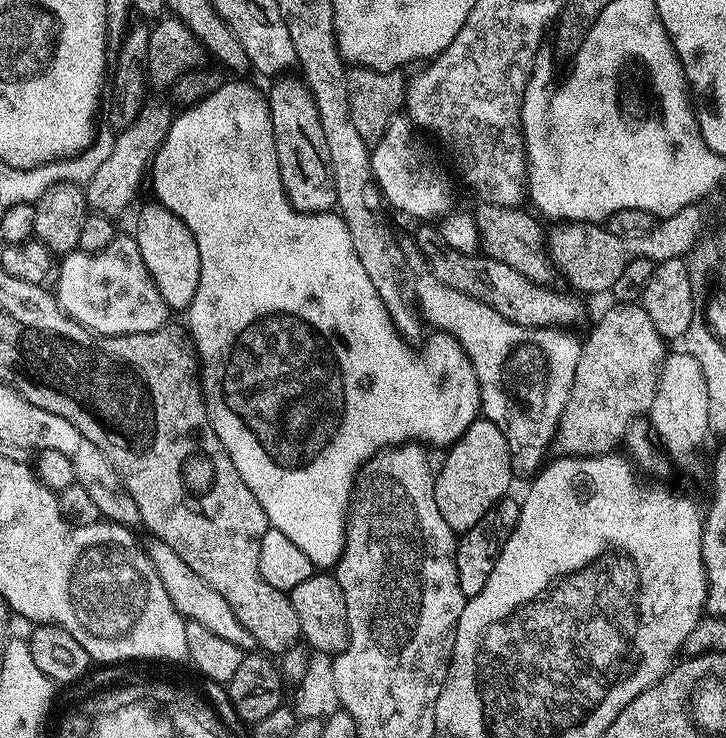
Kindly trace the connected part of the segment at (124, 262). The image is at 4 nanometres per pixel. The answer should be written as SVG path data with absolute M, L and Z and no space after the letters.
M117 234L110 246L102 250L73 250L61 260L64 261L61 264L59 261L54 276L56 302L69 319L81 324L86 331L98 336L146 334L169 323L170 310L154 286L146 262L142 262L135 235Z

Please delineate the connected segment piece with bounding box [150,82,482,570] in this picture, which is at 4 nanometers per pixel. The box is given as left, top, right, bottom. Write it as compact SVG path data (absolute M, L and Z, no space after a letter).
M226 82L220 89L215 90L208 97L204 97L197 101L196 104L189 104L183 109L185 112L175 117L170 126L170 130L166 134L166 138L162 142L162 146L156 151L156 155L150 161L150 180L152 176L152 188L156 191L155 199L166 210L170 210L176 215L185 226L194 234L194 242L198 242L198 258L200 259L200 290L197 292L194 302L186 310L188 316L188 324L186 323L187 331L192 337L193 344L196 345L196 354L200 365L200 378L204 389L204 405L208 407L208 417L214 426L214 434L218 434L218 438L222 442L222 446L226 446L226 454L230 454L230 462L234 462L234 470L238 470L238 474L242 474L242 482L246 482L246 486L250 486L250 490L254 494L254 498L258 498L258 502L262 506L262 510L266 514L269 525L271 527L282 530L282 534L286 534L286 538L290 538L290 542L295 542L300 549L306 553L306 558L310 558L310 562L320 570L331 569L340 560L340 555L344 549L344 527L348 521L348 499L352 496L352 484L356 480L356 473L360 471L360 467L381 448L387 448L393 444L402 444L405 442L420 442L428 444L444 444L443 446L451 446L455 444L459 436L461 436L468 427L481 415L480 407L480 387L478 386L478 378L474 374L474 366L471 364L469 368L456 368L456 360L452 362L452 358L446 352L446 346L440 338L434 338L429 335L424 348L424 362L418 362L408 352L408 347L403 339L399 336L396 328L392 325L388 311L386 310L382 298L378 298L378 290L374 290L374 282L370 282L370 277L366 275L366 269L362 266L362 262L358 262L358 254L354 254L354 242L350 242L350 230L346 230L346 222L340 219L335 211L330 212L299 212L298 209L291 204L286 198L284 187L282 186L282 178L280 177L280 163L278 162L278 154L274 146L274 130L270 122L270 110L268 109L267 99L263 95L260 96L252 88L247 88L244 84L232 84Z

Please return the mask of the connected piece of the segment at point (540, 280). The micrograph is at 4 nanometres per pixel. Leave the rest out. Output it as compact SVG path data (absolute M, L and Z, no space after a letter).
M483 202L477 205L474 215L483 255L492 256L498 262L510 266L510 270L516 270L518 274L522 274L522 278L534 284L551 285L554 263L550 255L546 228L539 224L541 221L531 211L523 212L525 209L520 206L507 208Z

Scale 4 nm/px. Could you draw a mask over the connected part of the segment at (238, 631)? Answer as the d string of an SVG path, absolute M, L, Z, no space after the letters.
M152 542L152 545L150 543L147 545L146 551L152 560L154 570L158 570L158 578L162 578L162 586L166 586L166 594L170 594L170 602L174 602L174 606L180 611L185 621L202 622L202 626L206 626L206 630L220 635L229 642L234 642L234 646L238 646L246 654L256 648L254 634L250 634L250 630L246 630L246 626L242 626L242 622L238 622L238 614L234 614L234 610L230 610L226 598L222 598L222 594L218 594L218 590L214 590L214 586L210 586L202 578L198 578L198 574L194 574L194 570L190 570L190 566L186 566L186 562L182 562L182 558L178 558L178 554L174 554L174 550L170 550L170 546Z

